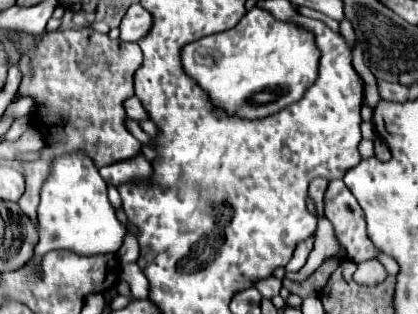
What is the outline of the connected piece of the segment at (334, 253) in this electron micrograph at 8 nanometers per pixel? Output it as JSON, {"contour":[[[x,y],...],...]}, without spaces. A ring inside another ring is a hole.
{"contour":[[[307,197],[307,208],[318,219],[317,229],[315,231],[315,249],[311,251],[309,259],[305,266],[297,273],[287,272],[285,278],[294,281],[303,281],[309,277],[318,267],[329,257],[339,257],[339,253],[343,253],[343,245],[337,241],[333,225],[327,219],[320,218],[317,215],[312,199]]]}

